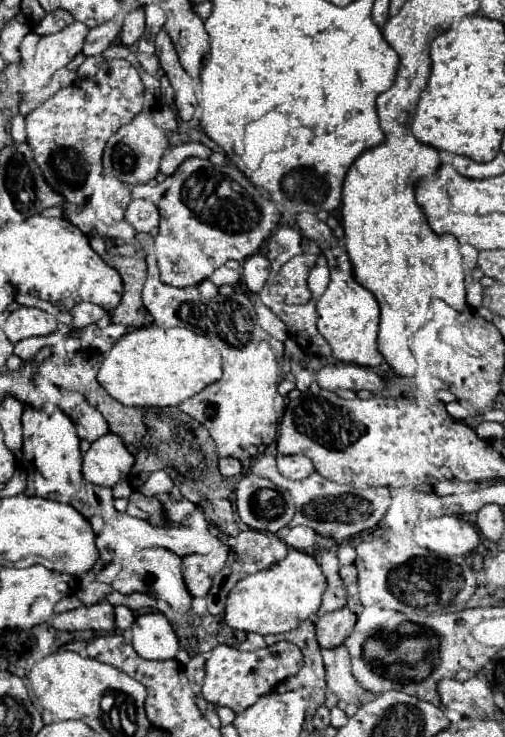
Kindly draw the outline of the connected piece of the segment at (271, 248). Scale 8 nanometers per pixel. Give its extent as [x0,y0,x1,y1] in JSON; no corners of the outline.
[265,225,301,273]

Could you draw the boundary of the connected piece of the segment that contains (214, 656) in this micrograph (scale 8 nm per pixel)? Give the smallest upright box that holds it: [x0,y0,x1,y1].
[201,641,303,711]

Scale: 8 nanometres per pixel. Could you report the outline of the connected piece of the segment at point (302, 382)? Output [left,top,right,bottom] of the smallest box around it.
[291,360,313,391]

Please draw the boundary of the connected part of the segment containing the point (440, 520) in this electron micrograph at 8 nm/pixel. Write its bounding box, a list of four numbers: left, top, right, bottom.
[413,515,479,555]

